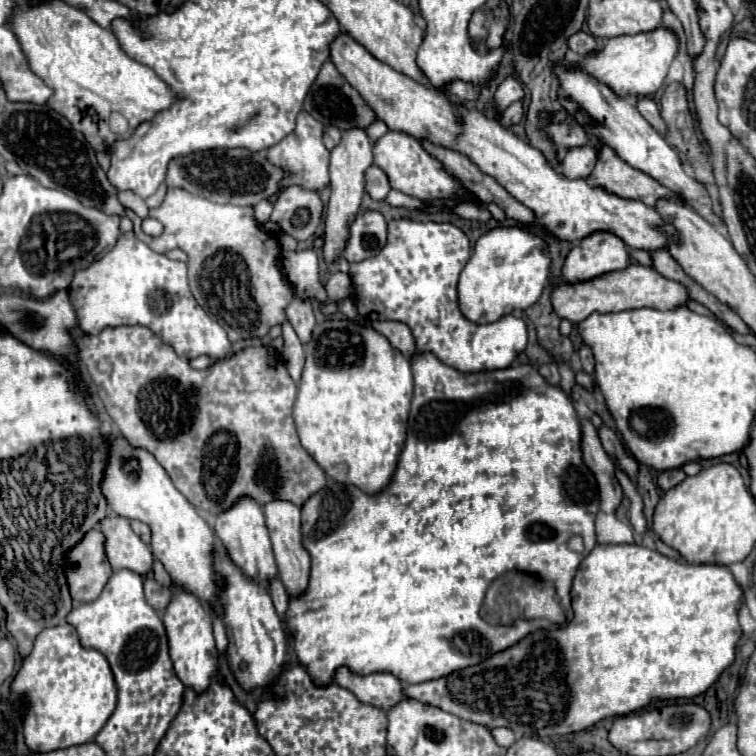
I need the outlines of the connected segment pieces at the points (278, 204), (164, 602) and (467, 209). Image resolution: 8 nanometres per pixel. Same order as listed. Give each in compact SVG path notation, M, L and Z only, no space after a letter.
M288 186L280 198L274 202L270 220L278 228L302 242L316 234L322 218L322 202L316 192L304 190L300 186Z
M144 578L144 594L148 604L158 612L164 612L172 600L172 590L156 584L154 578Z
M458 204L450 210L452 214L458 214L460 218L466 218L466 220L480 220L480 222L486 222L490 220L490 212L486 208L478 208L476 204Z

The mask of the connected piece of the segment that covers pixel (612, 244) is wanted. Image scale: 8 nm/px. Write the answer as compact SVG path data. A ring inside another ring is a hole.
M592 232L566 256L562 276L568 282L590 280L594 276L622 270L630 262L628 246L612 232Z

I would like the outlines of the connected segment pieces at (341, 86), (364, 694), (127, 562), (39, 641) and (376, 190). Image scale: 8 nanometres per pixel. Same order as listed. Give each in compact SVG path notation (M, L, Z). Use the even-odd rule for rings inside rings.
M326 62L322 66L322 72L318 74L318 80L312 84L306 100L304 100L304 110L314 116L316 120L320 120L326 128L330 126L338 126L338 130L350 130L350 128L360 128L366 130L372 122L376 122L376 114L374 110L362 100L362 96L346 82L346 78L336 70L336 66L332 62ZM334 104L336 104L336 114L334 114Z
M340 666L334 672L334 682L346 690L350 690L358 700L366 704L374 704L376 708L390 710L398 700L402 700L402 684L396 676L388 672L376 674L356 674L348 666Z
M106 516L102 520L102 530L106 534L106 554L114 570L132 570L140 576L150 576L154 566L154 554L148 544L144 544L130 528L130 522L120 516Z
M70 624L46 628L38 634L30 656L22 662L22 668L12 682L12 694L18 702L28 706L22 716L22 734L26 746L34 752L52 752L92 742L116 710L118 702L118 686L106 656L94 648L84 648L78 640L76 628Z
M374 166L374 168L370 168L370 172L366 172L366 192L374 200L384 200L390 190L392 190L390 180L382 168Z

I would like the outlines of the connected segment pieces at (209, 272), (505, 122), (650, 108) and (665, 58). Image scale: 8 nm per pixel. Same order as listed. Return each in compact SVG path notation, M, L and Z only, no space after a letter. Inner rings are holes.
M170 188L162 206L152 210L152 218L164 224L164 232L160 236L148 236L140 228L140 218L132 212L124 212L126 218L134 224L134 234L146 242L152 250L164 254L172 248L180 248L188 254L188 280L190 290L196 302L204 308L204 312L216 320L228 334L230 342L264 338L272 326L278 326L286 318L286 306L294 298L294 290L290 282L284 278L280 270L280 246L276 236L268 234L254 218L252 206L234 206L234 204L214 204L200 196L190 196L186 190Z
M514 102L514 104L510 104L504 112L502 112L502 118L500 118L500 122L502 122L502 126L512 126L512 124L518 124L520 120L522 120L522 116L524 116L524 110L522 110L522 104L520 102Z
M638 98L636 108L638 108L638 112L640 112L660 134L664 134L666 126L664 126L664 122L662 122L662 118L660 118L660 110L658 110L658 106L656 106L656 102L654 102L652 98Z
M658 26L656 30L640 32L634 36L610 38L600 52L586 56L586 60L580 66L582 70L590 72L596 80L610 84L610 88L620 96L650 96L664 84L668 68L676 58L678 50L678 36L670 28Z

